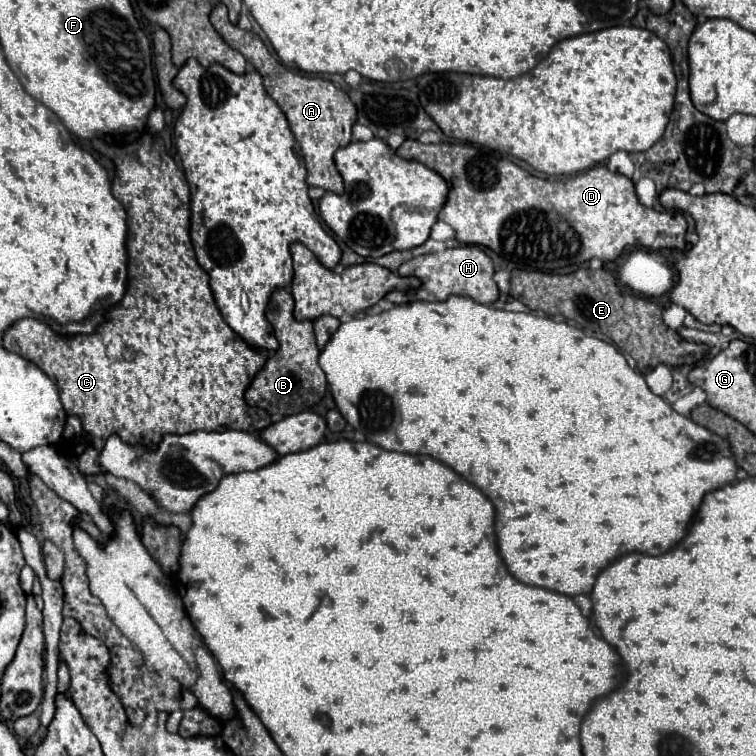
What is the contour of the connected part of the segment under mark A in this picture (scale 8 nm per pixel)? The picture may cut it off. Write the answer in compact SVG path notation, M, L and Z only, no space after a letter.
M222 3L212 9L210 21L212 21L214 29L222 35L222 39L232 49L240 51L246 57L246 61L262 75L266 93L284 111L284 115L290 123L290 129L302 149L302 157L304 157L306 171L308 171L306 183L312 187L322 187L324 191L342 193L344 185L342 185L342 177L334 165L334 151L340 147L346 147L352 141L352 125L356 123L356 107L350 101L350 97L326 79L298 75L298 73L292 73L290 69L286 69L274 55L270 55L270 51L266 49L266 45L262 43L262 39L256 33L244 31L238 25L232 25L228 21L226 7Z

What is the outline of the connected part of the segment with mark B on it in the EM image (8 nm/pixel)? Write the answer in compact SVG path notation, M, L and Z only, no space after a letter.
M274 289L266 307L266 319L274 327L274 335L280 347L274 355L264 363L264 367L256 373L250 387L244 393L248 405L260 407L268 411L272 417L288 417L288 413L300 413L316 405L326 391L326 375L318 365L318 347L312 329L312 321L296 321L294 315L294 299L288 289Z

